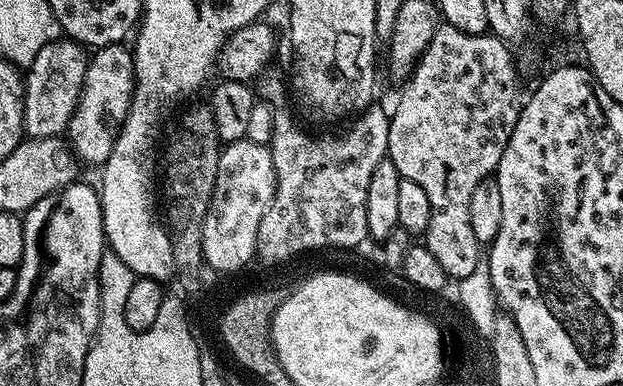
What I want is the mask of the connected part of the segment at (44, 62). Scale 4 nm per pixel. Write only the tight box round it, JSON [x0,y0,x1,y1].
[23,37,87,139]

